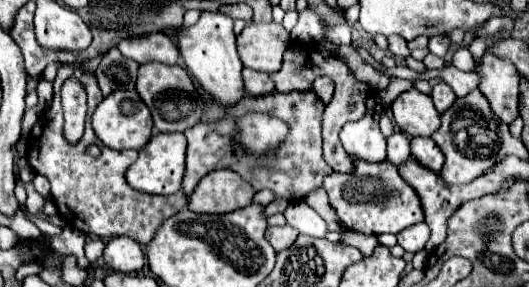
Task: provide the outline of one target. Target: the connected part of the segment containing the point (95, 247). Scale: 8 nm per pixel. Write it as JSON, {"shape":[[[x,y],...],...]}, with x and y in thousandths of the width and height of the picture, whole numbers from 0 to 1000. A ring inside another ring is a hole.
{"shape":[[[164,819],[164,847],[161,847],[161,889],[164,889],[164,902],[168,902],[168,909],[187,902],[187,895],[191,895],[191,882],[195,882],[195,861],[198,861],[195,833],[187,833],[183,819]]]}

